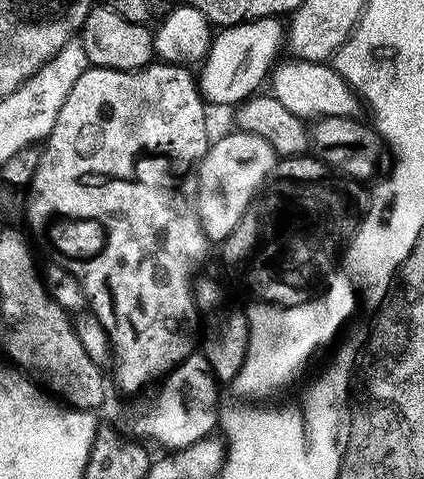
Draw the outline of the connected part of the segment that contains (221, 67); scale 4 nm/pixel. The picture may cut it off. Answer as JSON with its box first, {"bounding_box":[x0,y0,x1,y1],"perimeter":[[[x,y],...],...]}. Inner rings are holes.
{"bounding_box":[199,17,287,107],"perimeter":[[[256,17],[238,25],[227,25],[212,38],[208,53],[203,58],[199,72],[199,88],[202,98],[210,106],[230,105],[236,107],[254,96],[261,84],[266,84],[275,62],[277,52],[283,49],[287,29],[278,18]]]}

